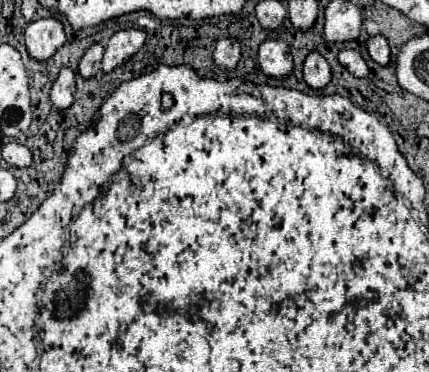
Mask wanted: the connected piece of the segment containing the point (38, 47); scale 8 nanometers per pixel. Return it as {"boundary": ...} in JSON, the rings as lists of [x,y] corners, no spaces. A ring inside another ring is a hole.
{"boundary":[[[49,17],[49,19],[39,19],[27,25],[25,29],[25,45],[27,53],[35,61],[47,61],[53,57],[53,53],[65,43],[65,31],[63,25]]]}

